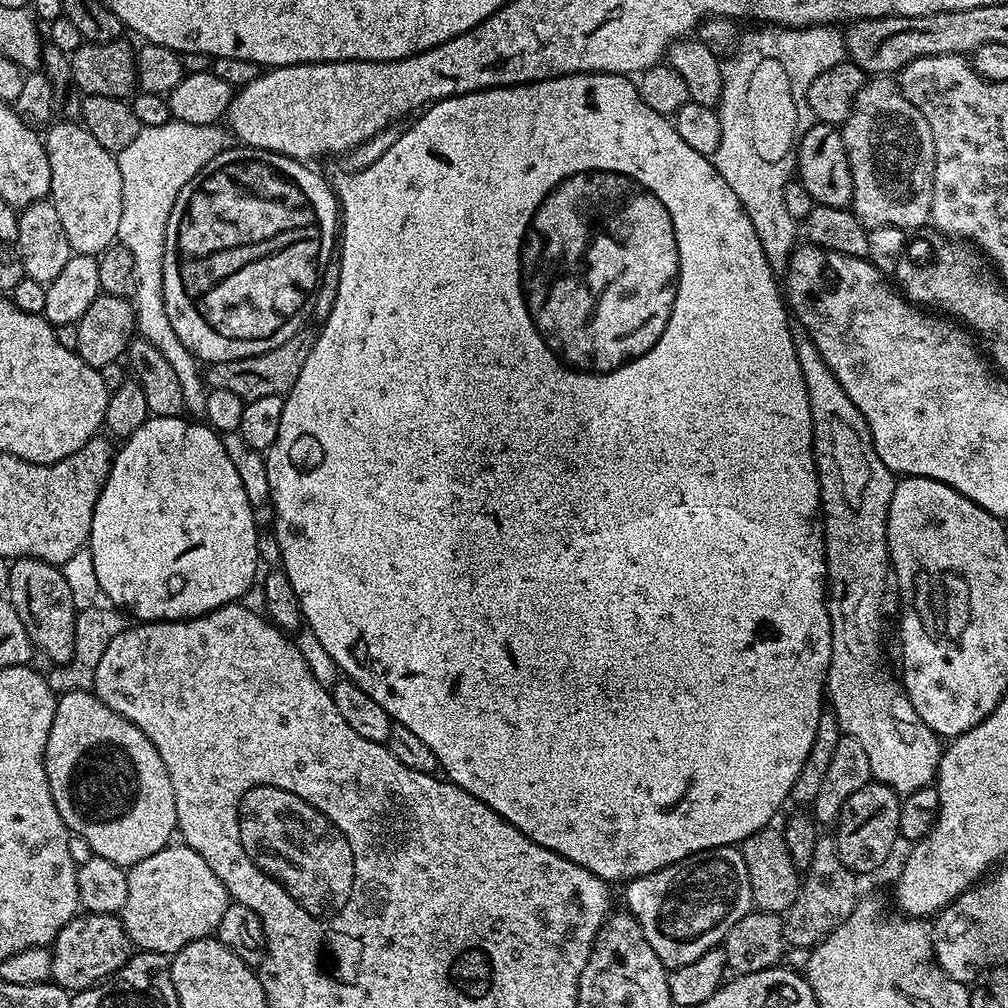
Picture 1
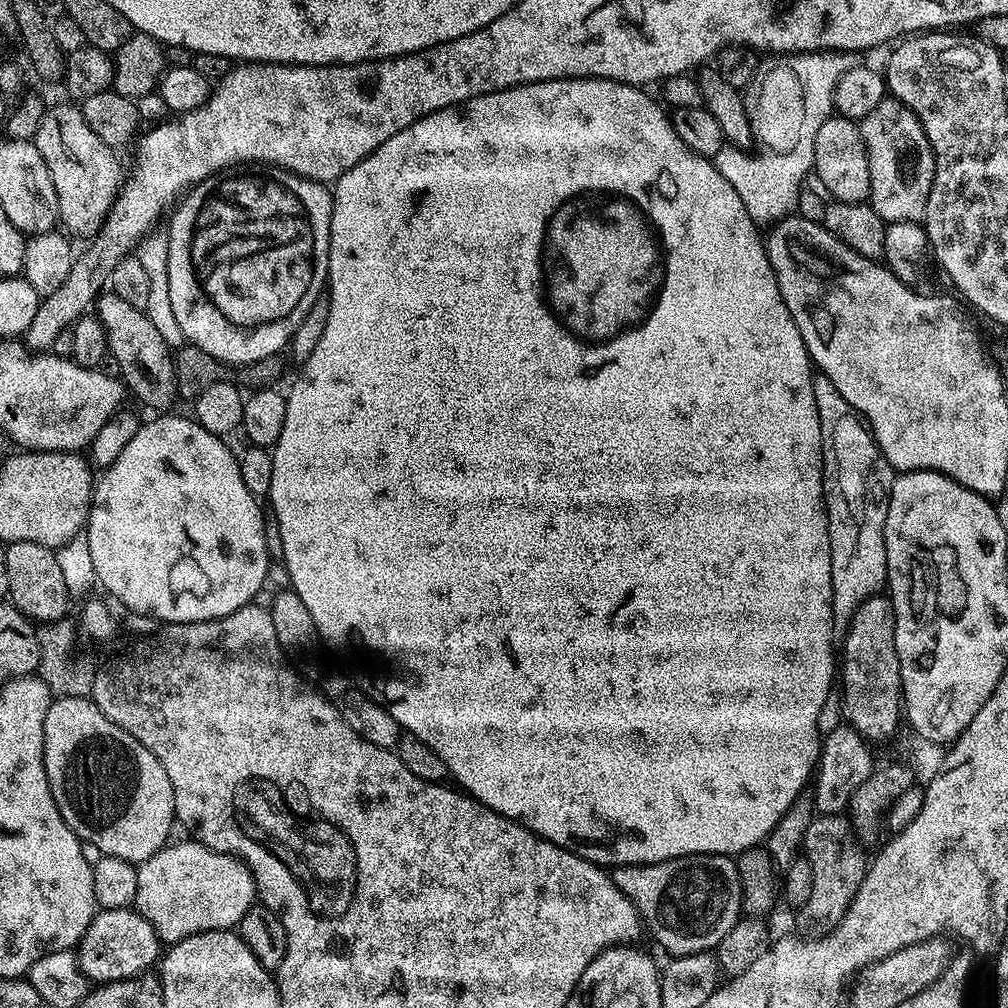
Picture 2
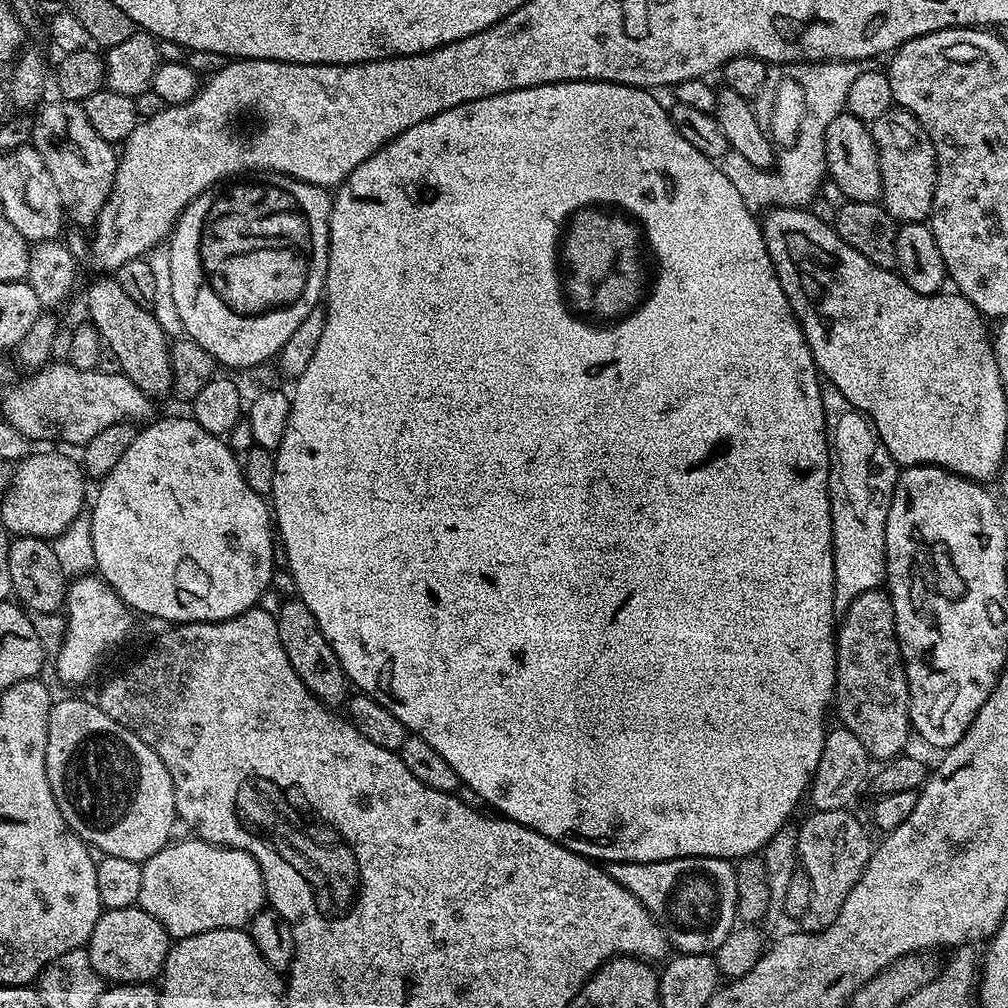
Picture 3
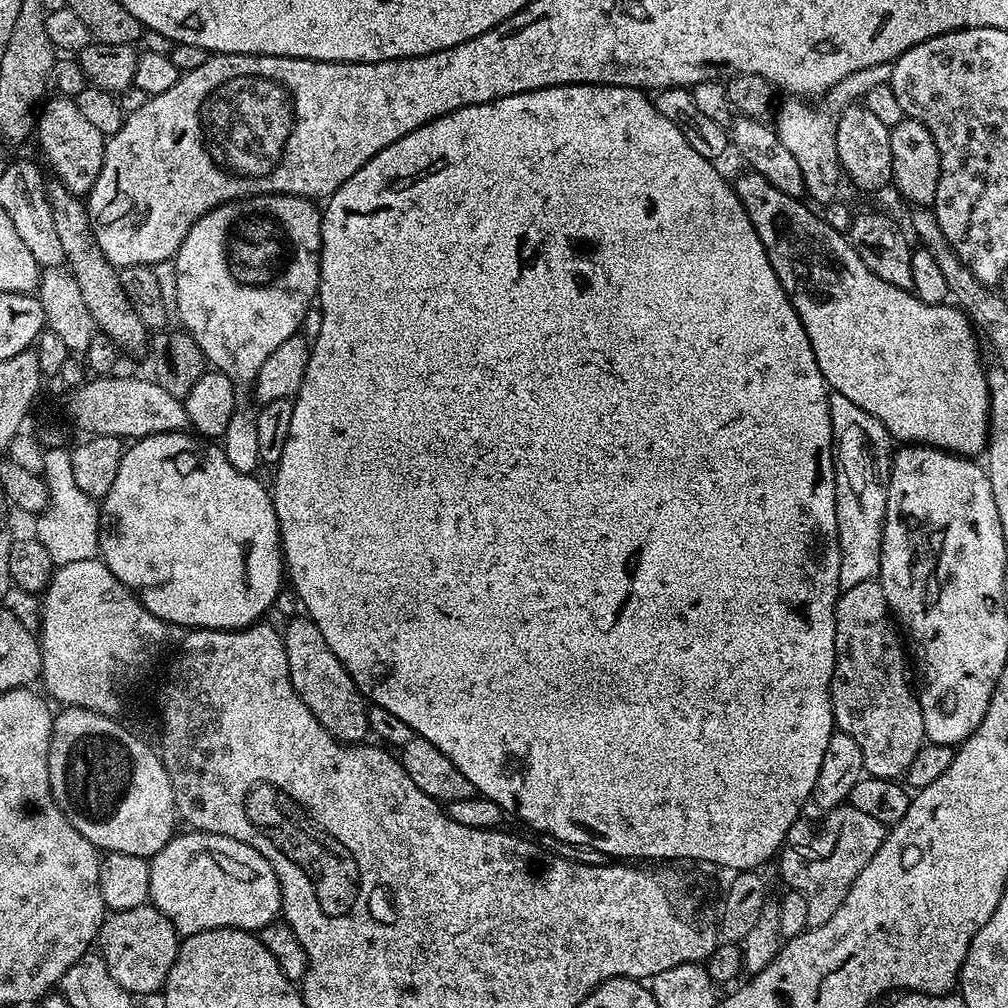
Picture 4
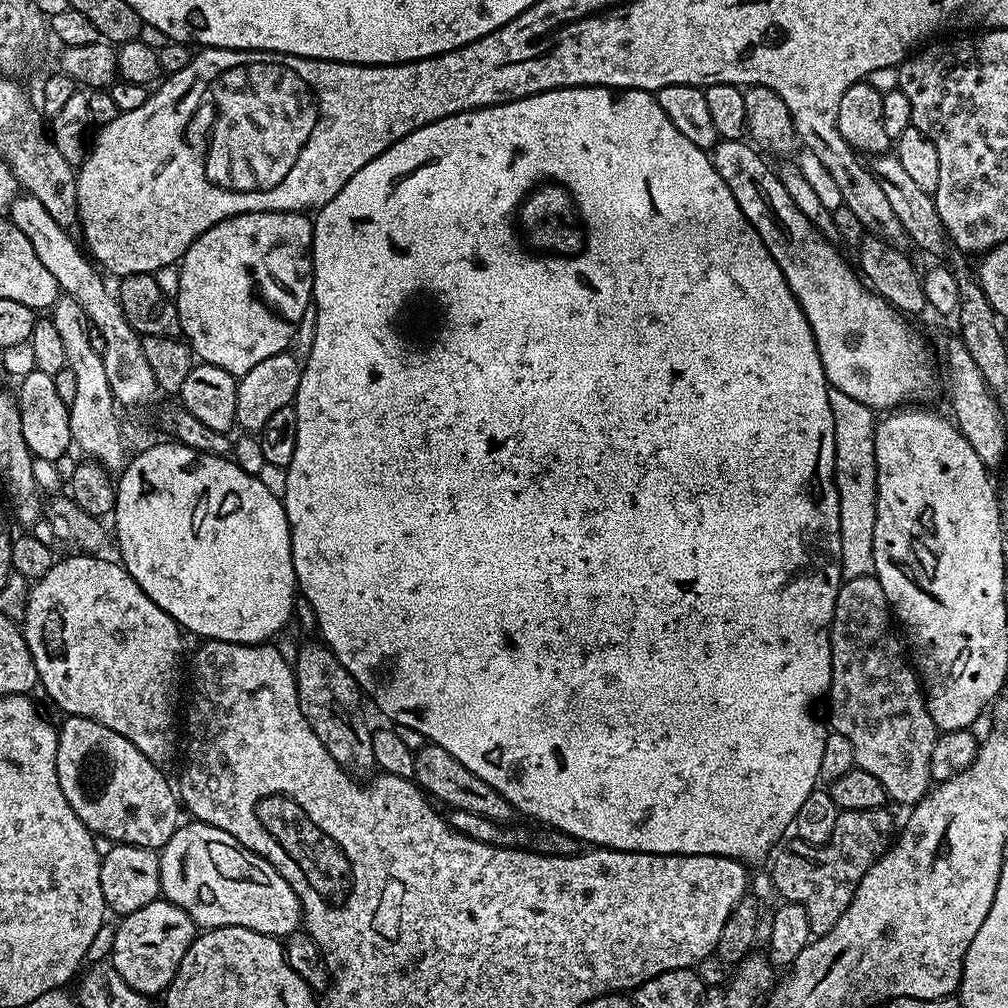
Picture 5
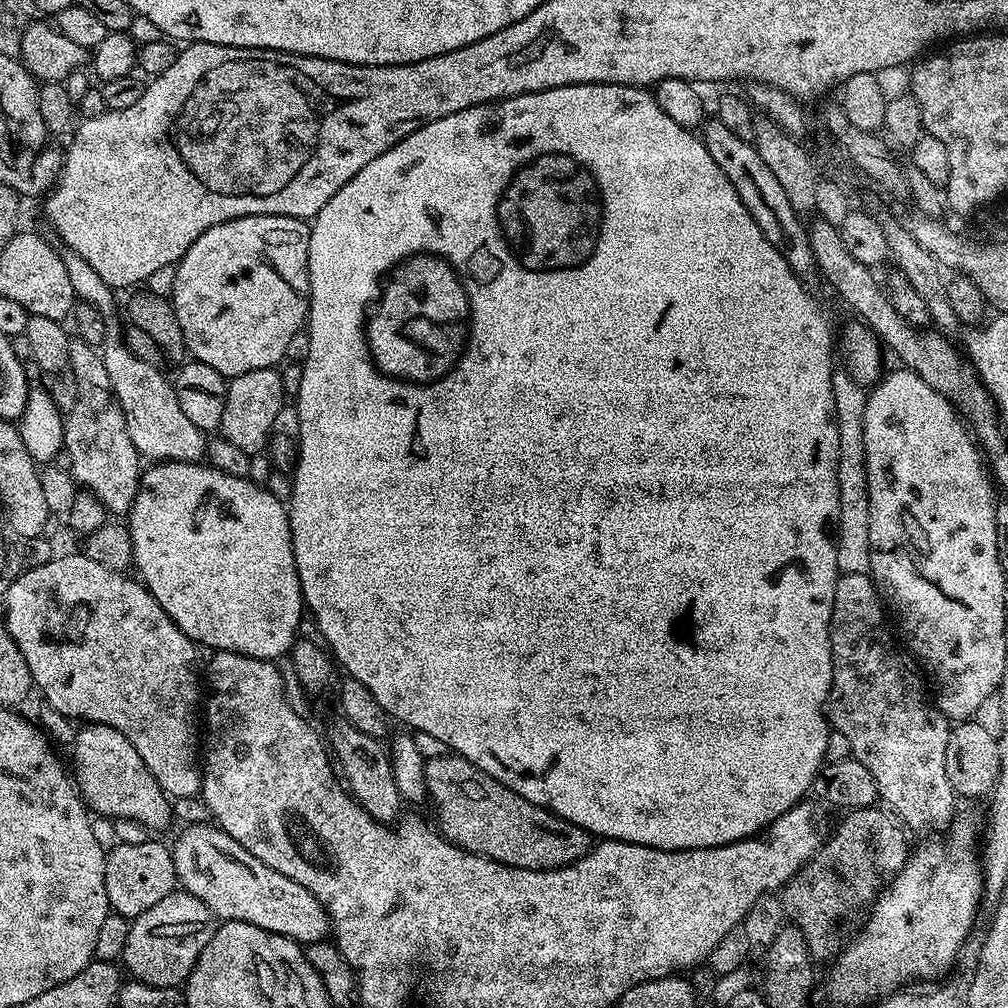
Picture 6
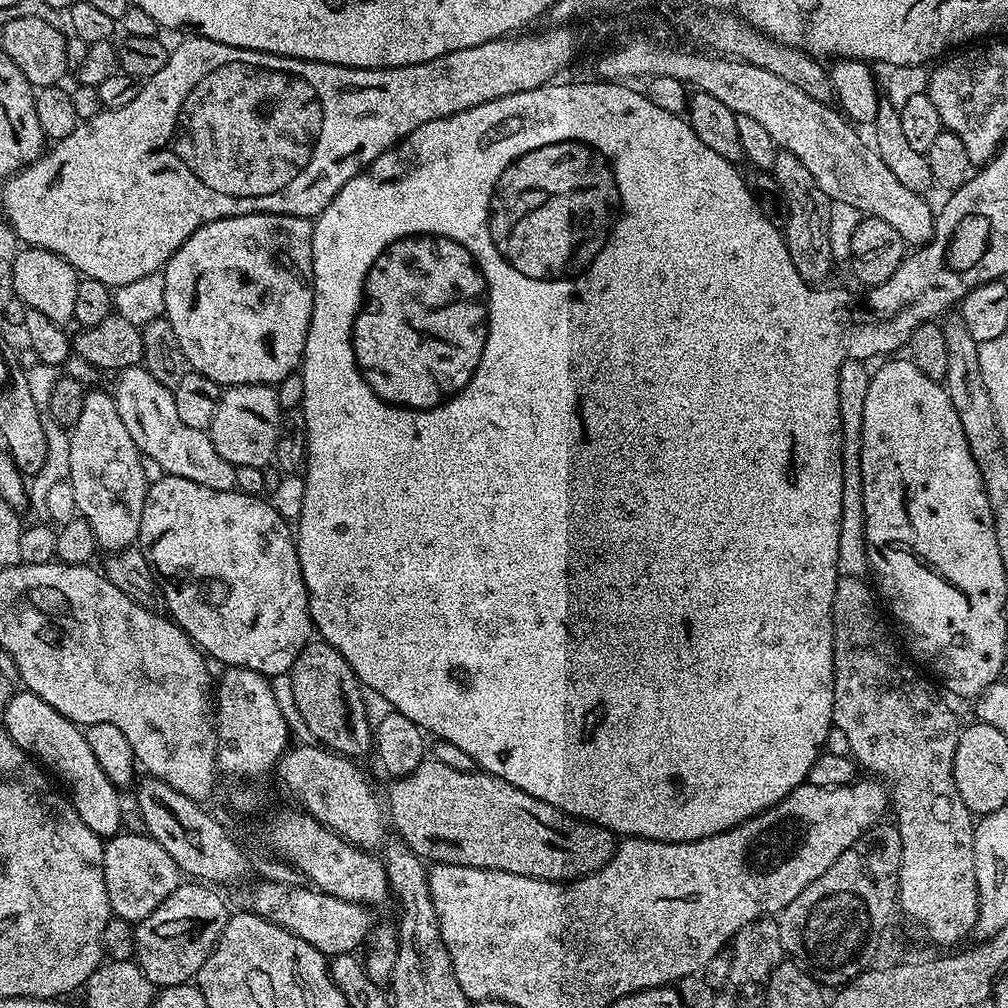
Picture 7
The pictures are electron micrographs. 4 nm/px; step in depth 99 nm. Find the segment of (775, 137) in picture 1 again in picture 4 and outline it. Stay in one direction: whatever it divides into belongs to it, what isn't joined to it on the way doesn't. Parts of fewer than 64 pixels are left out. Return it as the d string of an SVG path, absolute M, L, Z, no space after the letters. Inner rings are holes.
M879 63L877 66L868 67L866 70L854 70L842 82L835 84L826 94L826 99L815 108L815 103L804 98L788 98L784 105L777 107L774 112L776 121L774 127L782 146L794 154L798 166L802 170L804 190L809 201L817 200L820 206L825 206L832 200L837 199L842 181L840 163L836 153L836 117L844 111L845 107L859 101L870 88L876 85L891 83L893 78L893 64ZM828 100L828 101L827 101ZM780 108L780 109L779 109ZM812 199L812 200L811 200Z

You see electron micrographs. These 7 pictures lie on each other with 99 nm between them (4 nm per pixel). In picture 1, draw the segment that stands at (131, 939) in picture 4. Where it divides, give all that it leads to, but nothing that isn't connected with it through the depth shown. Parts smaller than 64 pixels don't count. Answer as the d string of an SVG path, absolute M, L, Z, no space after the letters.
M107 912L78 914L56 935L50 945L52 953L51 979L69 993L93 988L101 980L112 976L133 955L134 945L128 939L123 919Z

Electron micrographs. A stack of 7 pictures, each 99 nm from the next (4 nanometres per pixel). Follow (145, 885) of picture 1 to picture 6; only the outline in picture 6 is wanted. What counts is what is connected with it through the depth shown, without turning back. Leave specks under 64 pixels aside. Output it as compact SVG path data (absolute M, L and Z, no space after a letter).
M192 824L171 845L179 887L194 894L221 921L245 920L267 932L282 934L301 946L317 944L330 932L326 910L306 890L290 878L266 866L232 836L208 824Z

